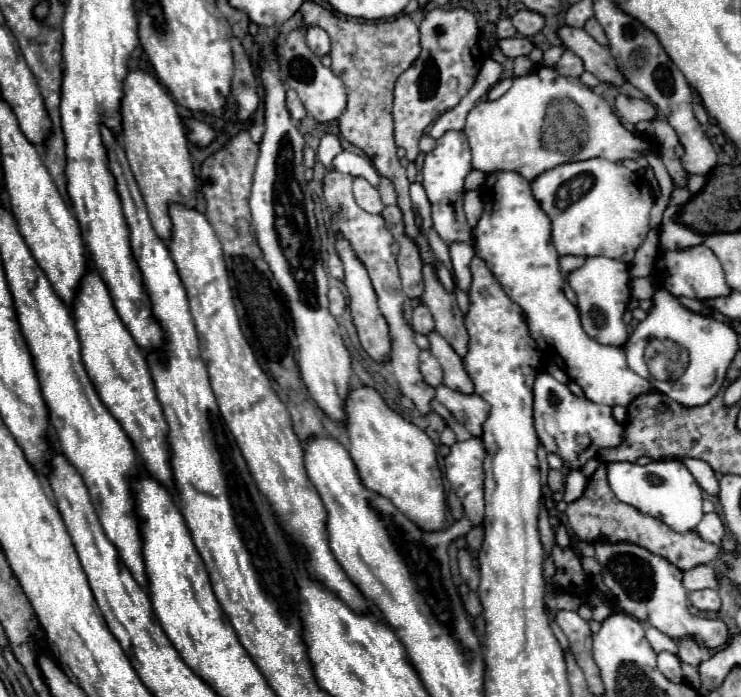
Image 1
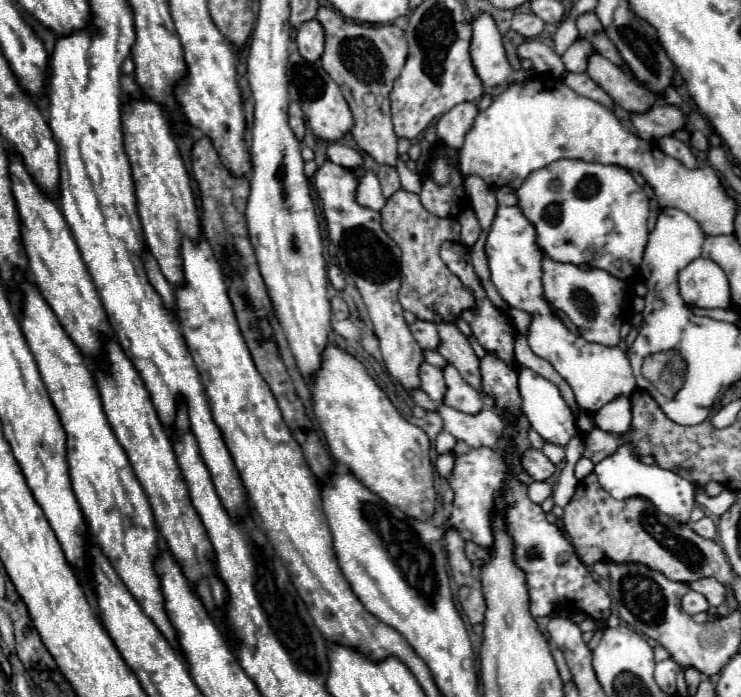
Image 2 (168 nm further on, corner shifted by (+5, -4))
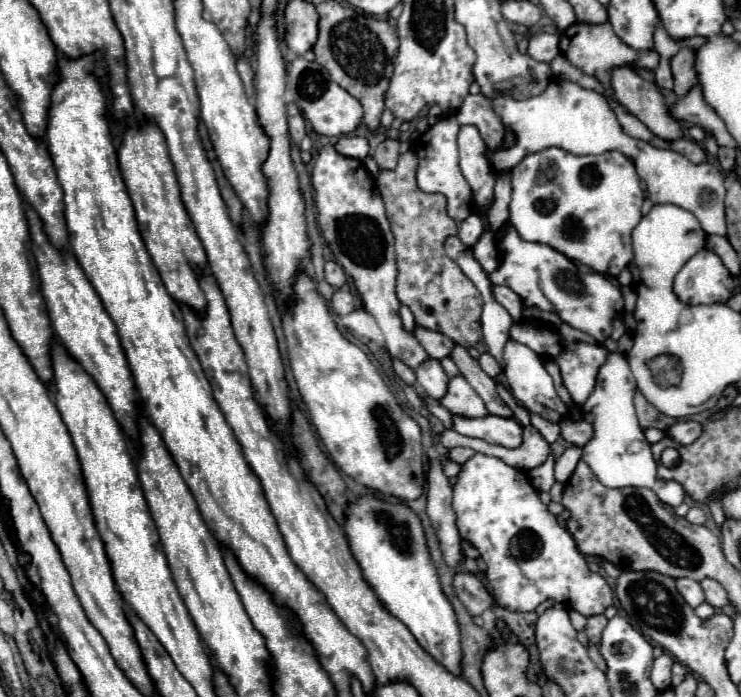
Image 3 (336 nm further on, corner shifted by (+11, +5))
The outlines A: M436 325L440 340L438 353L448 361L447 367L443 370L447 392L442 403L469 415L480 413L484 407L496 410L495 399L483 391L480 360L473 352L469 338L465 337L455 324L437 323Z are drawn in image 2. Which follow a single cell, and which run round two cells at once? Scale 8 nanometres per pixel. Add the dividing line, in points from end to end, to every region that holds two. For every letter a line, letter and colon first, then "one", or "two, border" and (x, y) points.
A: two, border (448, 364), (480, 396), (484, 406)

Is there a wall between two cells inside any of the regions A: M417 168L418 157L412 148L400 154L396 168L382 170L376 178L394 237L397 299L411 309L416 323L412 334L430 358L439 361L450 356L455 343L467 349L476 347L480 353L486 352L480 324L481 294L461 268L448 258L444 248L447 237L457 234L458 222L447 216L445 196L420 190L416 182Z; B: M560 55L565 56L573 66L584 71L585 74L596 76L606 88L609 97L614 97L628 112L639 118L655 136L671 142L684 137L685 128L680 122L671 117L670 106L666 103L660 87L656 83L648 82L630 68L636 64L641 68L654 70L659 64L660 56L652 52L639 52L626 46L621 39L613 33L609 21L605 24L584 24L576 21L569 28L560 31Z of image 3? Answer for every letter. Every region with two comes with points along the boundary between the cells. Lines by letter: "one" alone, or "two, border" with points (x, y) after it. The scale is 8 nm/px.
A: two, border (416, 325), (437, 329), (454, 343)
B: two, border (629, 67), (617, 65), (609, 71), (609, 86), (612, 96)

